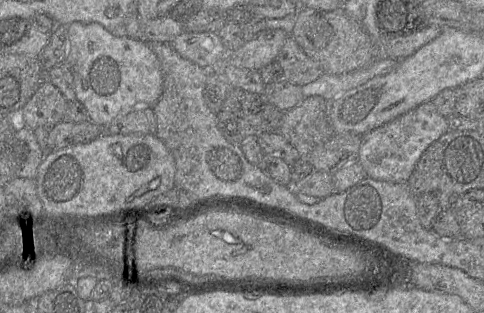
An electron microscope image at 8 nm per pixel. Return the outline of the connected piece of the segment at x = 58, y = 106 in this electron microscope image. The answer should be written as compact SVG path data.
M46 80L22 108L23 120L30 129L39 126L51 128L67 120L67 108L66 98L56 86Z

